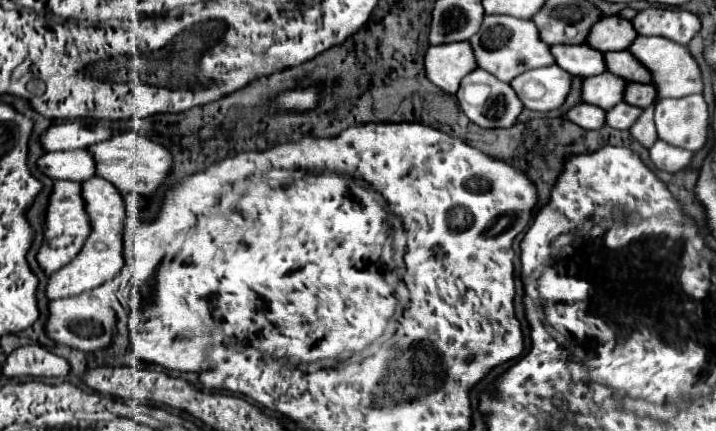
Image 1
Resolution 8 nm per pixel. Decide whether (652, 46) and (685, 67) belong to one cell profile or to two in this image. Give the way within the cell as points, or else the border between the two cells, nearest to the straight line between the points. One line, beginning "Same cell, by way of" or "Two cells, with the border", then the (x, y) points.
Same cell, by way of (669, 53)

